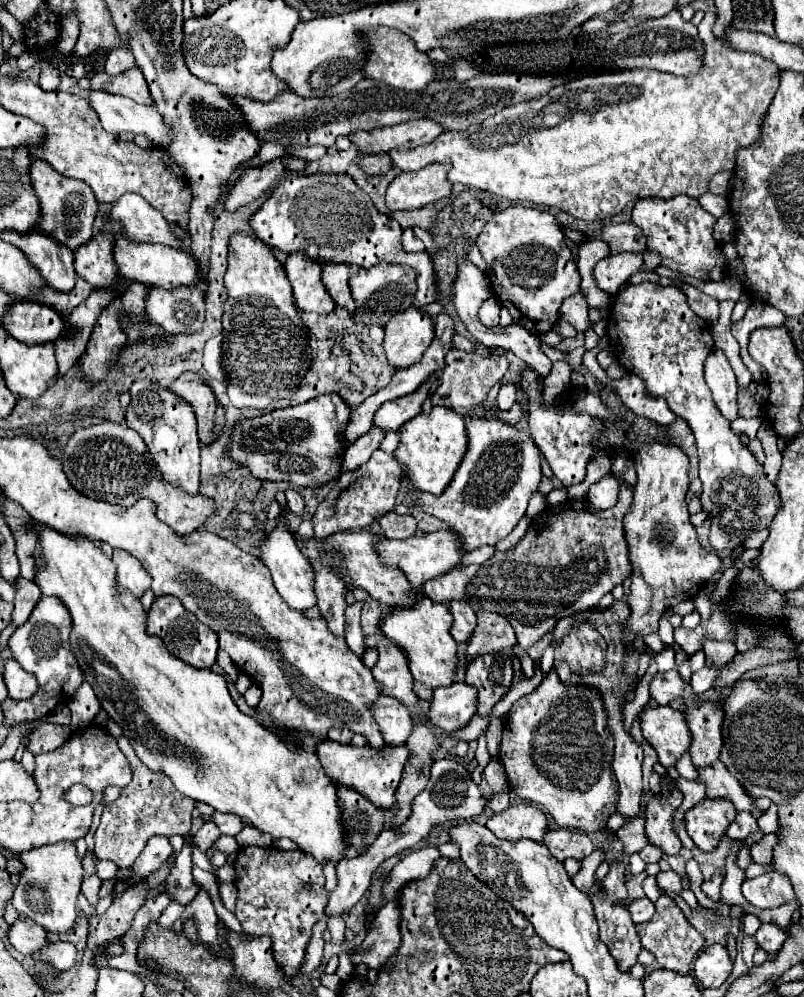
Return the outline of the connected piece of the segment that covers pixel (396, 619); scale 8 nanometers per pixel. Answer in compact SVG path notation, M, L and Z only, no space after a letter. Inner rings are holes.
M424 594L412 606L392 606L380 620L382 634L400 648L408 658L408 668L414 676L414 692L418 698L430 702L432 690L454 682L456 672L456 642L450 636L452 614L448 604L434 604Z

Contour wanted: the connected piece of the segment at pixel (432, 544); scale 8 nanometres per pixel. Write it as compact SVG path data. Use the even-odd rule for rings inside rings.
M440 530L440 532L432 532L432 534L424 534L424 536L412 536L412 538L406 538L406 540L380 540L376 544L376 552L380 556L380 562L382 566L386 568L396 568L400 570L414 592L420 592L420 586L428 580L428 578L434 578L434 576L440 576L452 568L458 568L460 566L460 548L456 546L456 534L452 534L450 530Z

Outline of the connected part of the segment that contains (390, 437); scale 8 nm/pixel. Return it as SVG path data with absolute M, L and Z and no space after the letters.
M388 432L381 442L380 449L385 452L393 453L399 442L399 432Z

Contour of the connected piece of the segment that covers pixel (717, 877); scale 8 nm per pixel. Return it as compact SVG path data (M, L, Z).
M714 870L712 878L702 884L702 890L706 892L706 896L715 902L719 900L720 884L722 884L722 880L724 880L724 872L722 872L722 870Z

